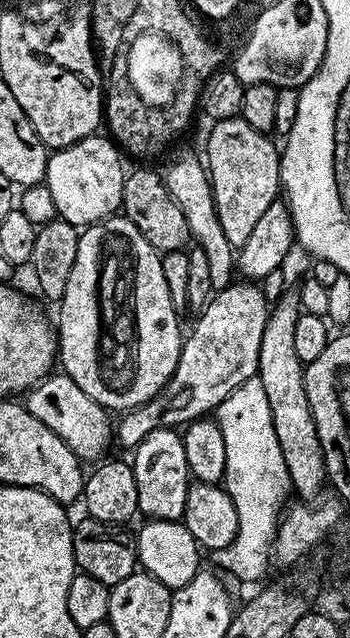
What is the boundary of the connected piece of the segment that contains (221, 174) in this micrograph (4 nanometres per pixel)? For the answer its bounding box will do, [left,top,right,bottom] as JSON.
[206,116,281,247]

